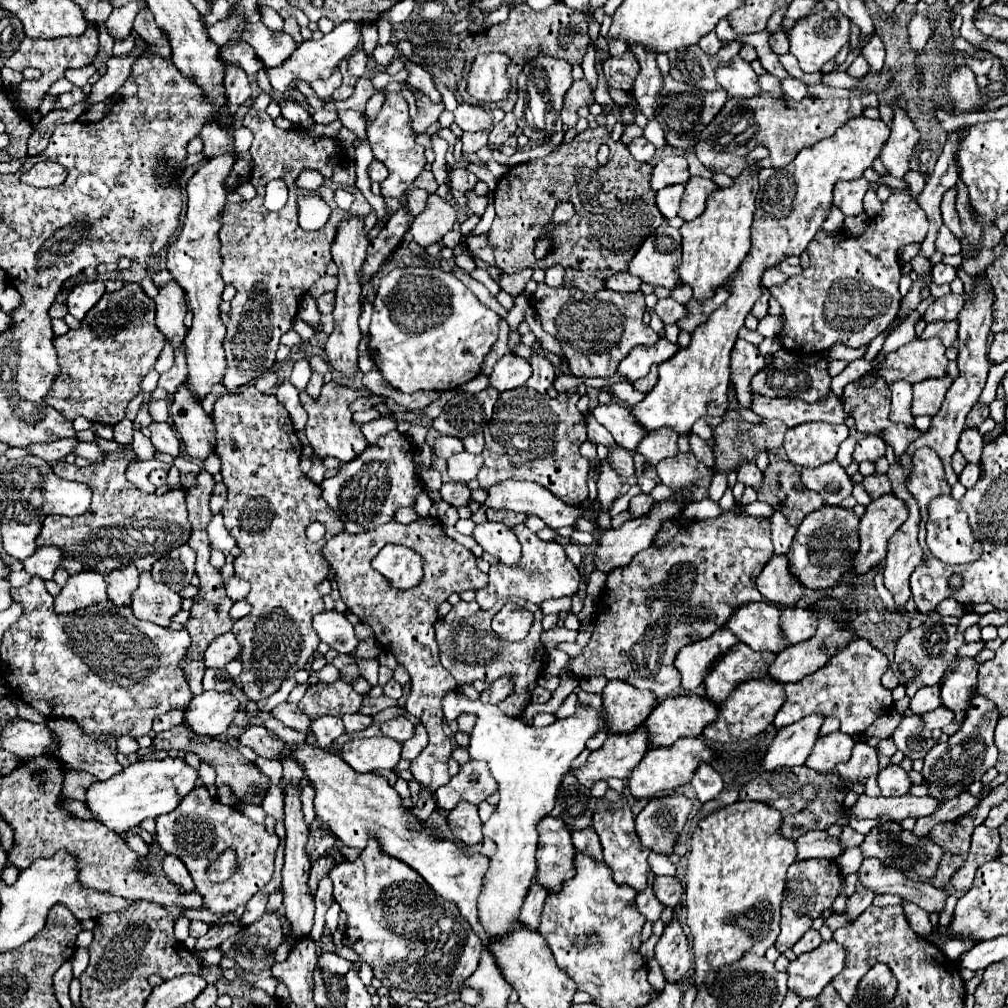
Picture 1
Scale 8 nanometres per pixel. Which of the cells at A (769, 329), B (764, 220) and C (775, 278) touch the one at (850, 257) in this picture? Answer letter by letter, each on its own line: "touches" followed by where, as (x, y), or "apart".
A: touches (781, 327)
B: touches (812, 238)
C: touches (777, 284)

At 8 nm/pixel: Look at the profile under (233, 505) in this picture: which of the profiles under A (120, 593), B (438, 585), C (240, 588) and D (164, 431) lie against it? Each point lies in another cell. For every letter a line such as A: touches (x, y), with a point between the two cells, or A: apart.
A: apart
B: touches (323, 546)
C: touches (247, 582)
D: apart

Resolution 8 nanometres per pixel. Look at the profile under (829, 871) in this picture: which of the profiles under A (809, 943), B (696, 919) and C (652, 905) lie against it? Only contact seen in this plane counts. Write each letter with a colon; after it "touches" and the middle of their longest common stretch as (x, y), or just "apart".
A: touches (801, 937)
B: touches (781, 902)
C: apart

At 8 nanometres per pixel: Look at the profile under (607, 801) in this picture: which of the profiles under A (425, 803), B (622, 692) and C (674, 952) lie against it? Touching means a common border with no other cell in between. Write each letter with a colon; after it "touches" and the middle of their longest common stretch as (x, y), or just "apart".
A: apart
B: apart
C: apart

